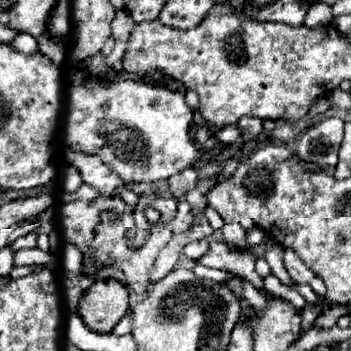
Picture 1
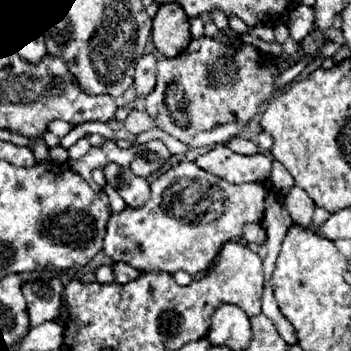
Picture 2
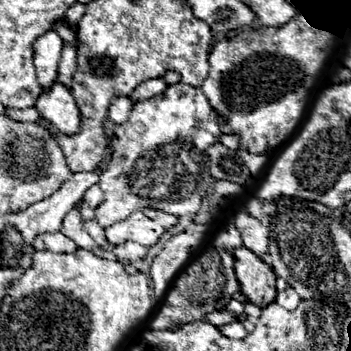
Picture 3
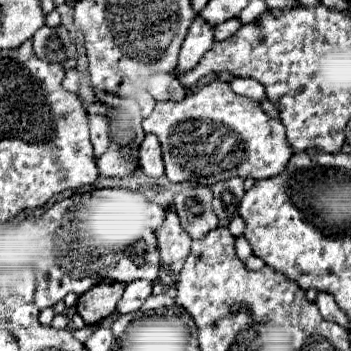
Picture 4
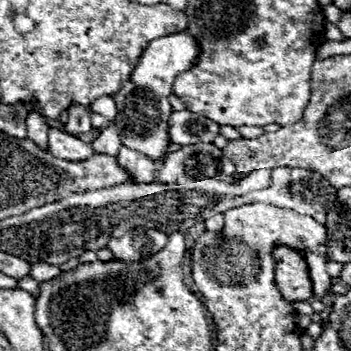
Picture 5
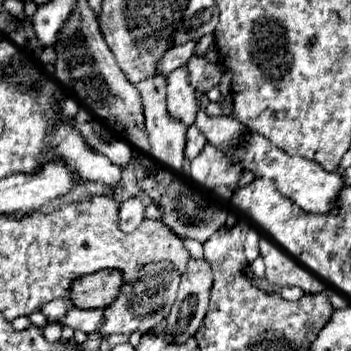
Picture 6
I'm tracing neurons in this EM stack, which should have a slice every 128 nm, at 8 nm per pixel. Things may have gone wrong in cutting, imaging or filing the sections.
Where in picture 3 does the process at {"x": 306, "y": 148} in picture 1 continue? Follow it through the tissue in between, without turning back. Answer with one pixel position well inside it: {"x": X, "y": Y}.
{"x": 214, "y": 4}

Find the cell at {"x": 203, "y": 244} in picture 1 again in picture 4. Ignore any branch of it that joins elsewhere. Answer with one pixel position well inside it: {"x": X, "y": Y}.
{"x": 154, "y": 216}

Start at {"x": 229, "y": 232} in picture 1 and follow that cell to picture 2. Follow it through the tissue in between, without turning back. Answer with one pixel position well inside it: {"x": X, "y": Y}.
{"x": 134, "y": 190}

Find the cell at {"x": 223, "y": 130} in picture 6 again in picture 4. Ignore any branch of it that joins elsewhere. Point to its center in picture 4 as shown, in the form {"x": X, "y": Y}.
{"x": 163, "y": 87}

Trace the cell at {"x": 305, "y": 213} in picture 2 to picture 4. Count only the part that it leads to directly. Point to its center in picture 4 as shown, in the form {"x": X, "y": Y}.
{"x": 72, "y": 84}

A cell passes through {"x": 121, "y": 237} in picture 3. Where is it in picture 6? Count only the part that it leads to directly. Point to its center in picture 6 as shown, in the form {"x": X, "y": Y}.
{"x": 194, "y": 143}

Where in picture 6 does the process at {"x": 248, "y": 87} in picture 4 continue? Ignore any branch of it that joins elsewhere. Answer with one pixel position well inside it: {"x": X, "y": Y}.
{"x": 205, "y": 77}

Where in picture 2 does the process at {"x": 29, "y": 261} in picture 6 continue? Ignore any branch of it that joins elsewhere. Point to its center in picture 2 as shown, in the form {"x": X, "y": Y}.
{"x": 187, "y": 100}

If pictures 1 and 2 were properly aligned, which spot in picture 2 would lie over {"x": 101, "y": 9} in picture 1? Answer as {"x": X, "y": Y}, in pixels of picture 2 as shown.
{"x": 299, "y": 298}

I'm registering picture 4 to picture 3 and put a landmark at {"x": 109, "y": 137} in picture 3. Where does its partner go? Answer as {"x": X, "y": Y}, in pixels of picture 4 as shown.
{"x": 197, "y": 81}

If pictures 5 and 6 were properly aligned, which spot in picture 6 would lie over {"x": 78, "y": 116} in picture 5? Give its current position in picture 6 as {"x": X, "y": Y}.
{"x": 216, "y": 79}

